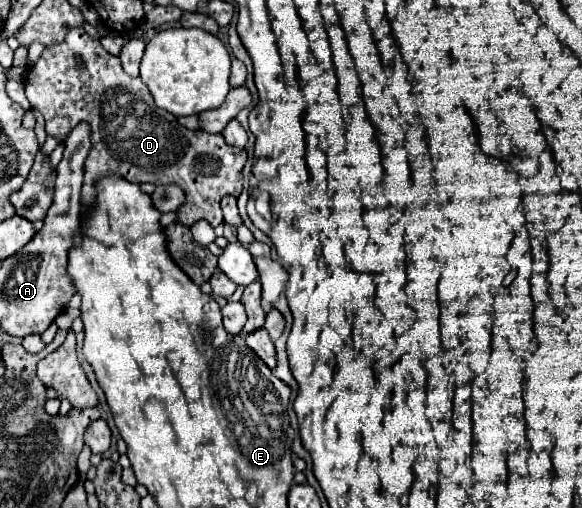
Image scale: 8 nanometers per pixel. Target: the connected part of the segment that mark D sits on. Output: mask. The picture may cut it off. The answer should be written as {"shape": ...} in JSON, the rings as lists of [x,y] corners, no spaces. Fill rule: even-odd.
{"shape":[[[73,27],[67,31],[65,41],[61,45],[49,45],[41,53],[39,61],[31,65],[25,73],[25,95],[29,103],[39,109],[45,117],[45,131],[47,135],[55,137],[59,145],[65,143],[67,135],[71,133],[77,123],[85,121],[91,127],[91,151],[85,159],[85,179],[81,189],[81,205],[95,205],[97,189],[95,183],[101,177],[119,175],[125,181],[131,183],[153,183],[153,185],[179,185],[185,193],[185,203],[177,209],[175,223],[183,223],[185,227],[191,227],[193,223],[205,219],[211,223],[211,227],[217,227],[223,223],[223,213],[219,207],[221,197],[225,195],[241,195],[241,169],[247,161],[247,155],[241,149],[225,145],[225,139],[221,135],[211,135],[205,131],[189,131],[187,127],[179,125],[177,117],[173,117],[169,111],[157,109],[147,85],[143,85],[141,77],[131,77],[123,71],[119,57],[107,53],[101,47],[101,41],[87,35],[83,27]],[[77,55],[85,67],[77,65]]]}

